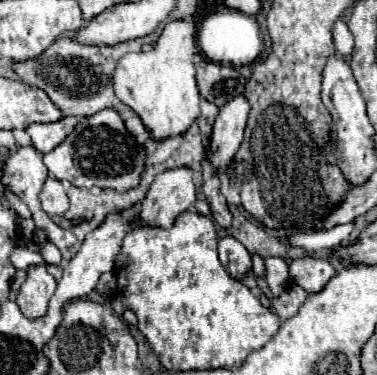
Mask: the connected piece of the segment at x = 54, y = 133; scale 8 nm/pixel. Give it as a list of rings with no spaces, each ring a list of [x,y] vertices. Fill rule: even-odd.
[[[64,116],[52,124],[30,124],[28,134],[32,136],[32,146],[38,148],[42,154],[54,150],[74,130],[76,122],[78,120],[74,116]]]

